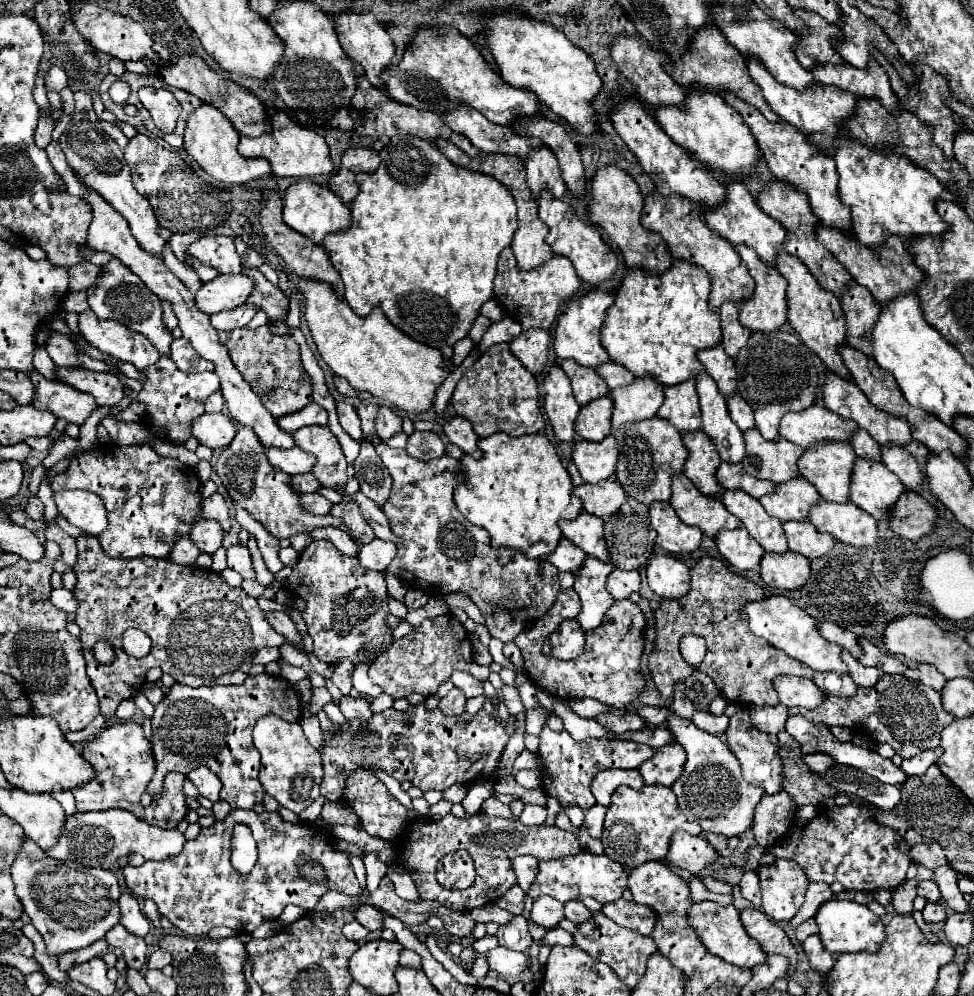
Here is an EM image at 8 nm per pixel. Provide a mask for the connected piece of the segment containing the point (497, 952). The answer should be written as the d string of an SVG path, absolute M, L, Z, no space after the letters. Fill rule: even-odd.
M497 946L497 948L489 950L487 958L489 958L489 968L505 980L519 978L523 974L523 970L527 968L527 954L507 950L505 946Z

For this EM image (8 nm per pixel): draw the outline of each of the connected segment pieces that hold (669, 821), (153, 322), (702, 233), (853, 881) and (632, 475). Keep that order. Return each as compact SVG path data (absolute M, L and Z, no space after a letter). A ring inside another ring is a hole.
M621 786L611 796L611 804L605 814L601 842L603 842L607 858L635 868L649 860L663 860L669 852L671 836L677 830L685 830L689 834L701 834L701 826L697 826L695 822L687 822L685 814L677 806L677 800L671 788L643 786L637 792L627 786ZM629 856L631 856L631 864L629 864Z
M113 258L113 260L109 260L103 266L103 272L101 272L99 280L87 290L87 296L89 296L89 308L99 318L121 322L129 330L143 334L155 346L155 350L159 354L163 354L163 356L171 354L171 340L173 340L173 336L167 330L167 326L163 324L163 310L161 310L159 298L121 260Z
M657 192L645 198L643 208L643 226L651 232L661 234L661 238L667 242L669 252L675 260L685 260L689 264L703 266L711 276L711 298L709 298L709 310L719 312L723 302L743 302L753 294L755 282L749 276L743 260L739 254L725 242L725 238L713 234L707 224L703 222L701 214L697 214L697 206L693 202L685 202L685 198L665 198Z
M853 800L851 804L833 810L821 808L819 816L805 826L793 860L813 882L841 882L847 890L875 892L881 888L897 888L905 880L911 862L903 854L897 834L891 828L877 824L869 816L869 810L859 808L857 800Z
M649 418L645 422L635 422L633 426L625 426L625 430L617 430L613 434L619 446L619 464L615 476L619 484L625 488L627 496L635 498L641 504L651 504L653 500L669 502L671 500L671 478L683 472L687 462L687 448L683 444L681 434L677 434L675 426L661 422L661 418Z

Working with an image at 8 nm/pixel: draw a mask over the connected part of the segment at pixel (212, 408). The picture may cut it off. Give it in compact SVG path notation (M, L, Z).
M215 392L207 398L205 402L205 412L223 412L223 394L221 392Z

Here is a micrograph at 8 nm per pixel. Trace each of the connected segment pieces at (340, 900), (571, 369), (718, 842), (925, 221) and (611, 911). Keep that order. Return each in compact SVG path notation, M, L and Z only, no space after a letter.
M327 892L323 896L323 900L317 904L315 910L335 910L335 908L341 908L341 906L351 906L351 904L363 904L365 902L365 896L361 898L349 898L345 894L337 894L337 892Z
M561 360L559 366L563 368L563 372L569 376L571 386L573 386L573 396L575 400L585 406L595 398L601 398L607 394L605 390L605 382L601 382L601 376L593 370L593 368L585 368L577 362L569 360Z
M705 834L703 836L717 848L717 852L721 856L729 856L729 852L733 852L739 844L739 838L729 838L729 836L721 836L721 834Z
M855 138L841 142L833 156L839 172L839 196L851 206L853 230L857 240L869 250L879 250L887 238L899 236L909 246L917 236L941 236L949 224L937 214L935 202L943 196L943 186L933 174L917 170L913 162L897 158L897 154L873 154Z
M617 900L617 902L605 904L601 908L601 912L609 920L613 920L615 924L621 924L621 926L633 928L633 930L639 930L639 934L643 934L643 936L649 936L651 930L653 930L655 914L647 906L637 906L635 902Z

